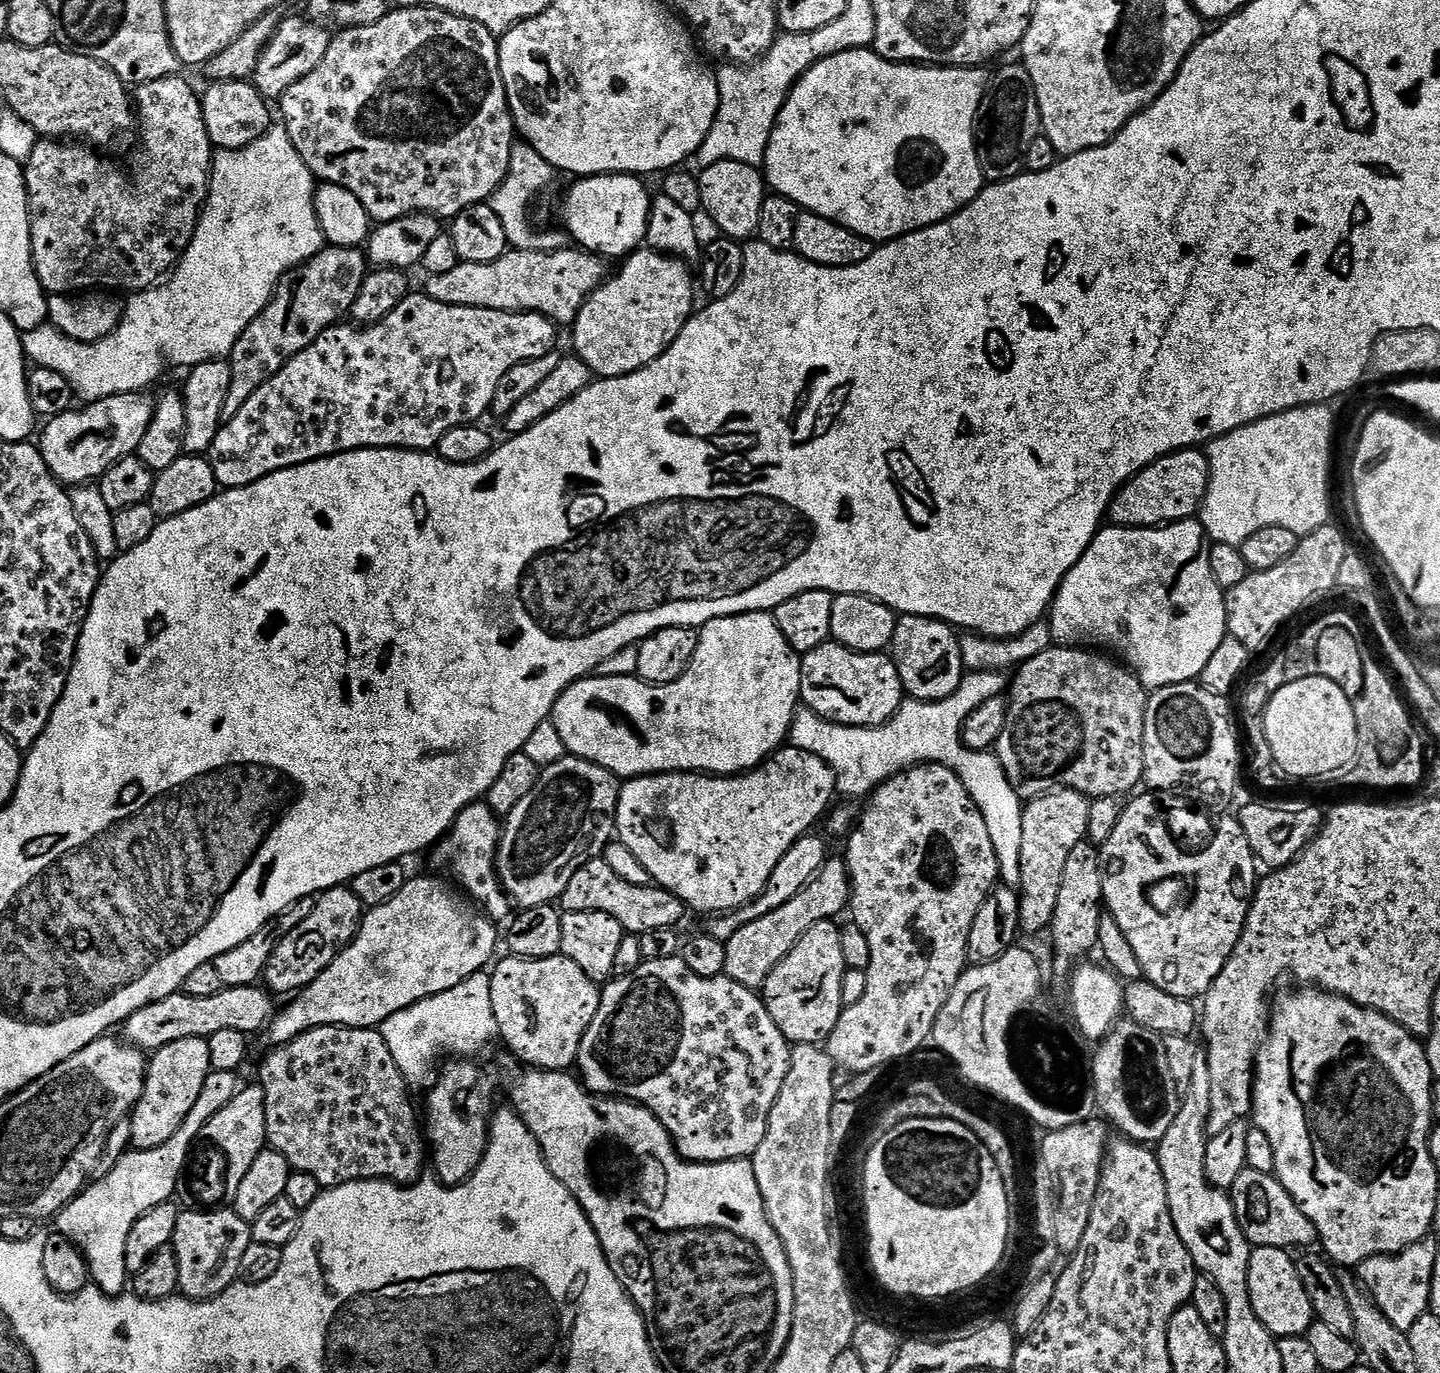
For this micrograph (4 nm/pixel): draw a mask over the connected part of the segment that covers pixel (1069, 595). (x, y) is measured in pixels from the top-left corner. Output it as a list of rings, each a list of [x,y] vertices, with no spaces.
[[[1199,519],[1158,528],[1104,526],[1056,592],[1050,609],[1052,639],[1066,648],[1087,646],[1119,658],[1136,673],[1145,689],[1186,684],[1199,678],[1214,650],[1228,635],[1225,595],[1210,570],[1210,541]]]

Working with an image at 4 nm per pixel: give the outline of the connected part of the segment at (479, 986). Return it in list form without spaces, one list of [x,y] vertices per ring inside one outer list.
[[[487,971],[476,972],[466,982],[454,986],[454,990],[428,996],[406,1010],[398,1010],[398,1014],[380,1025],[380,1036],[409,1085],[416,1086],[428,1075],[431,1077],[443,1052],[449,1052],[452,1058],[476,1058],[492,1039],[497,1039],[498,1022],[494,1018],[494,1002],[490,1002],[491,981]]]

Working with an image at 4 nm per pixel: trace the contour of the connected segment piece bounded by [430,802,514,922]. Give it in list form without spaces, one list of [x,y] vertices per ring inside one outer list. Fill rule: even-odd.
[[[477,802],[466,806],[466,810],[462,810],[458,814],[458,818],[448,830],[448,835],[430,852],[433,866],[441,868],[444,872],[449,872],[449,874],[444,874],[451,877],[453,881],[460,880],[461,886],[465,888],[463,891],[479,905],[484,915],[493,922],[501,922],[500,920],[504,919],[507,921],[514,912],[514,905],[496,874],[496,850],[501,835],[501,821],[492,811],[491,806],[486,802]]]

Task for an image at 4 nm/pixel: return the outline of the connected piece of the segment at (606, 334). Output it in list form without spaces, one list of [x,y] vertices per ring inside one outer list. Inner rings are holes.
[[[647,246],[633,252],[617,268],[620,269],[613,276],[611,273],[610,278],[605,279],[600,287],[588,295],[582,310],[570,325],[572,344],[576,347],[573,348],[575,355],[580,356],[582,362],[586,362],[586,366],[590,366],[593,377],[596,378],[625,376],[642,370],[647,364],[657,360],[676,341],[678,334],[694,314],[692,303],[696,300],[696,292],[698,296],[693,269],[691,272],[688,269],[691,267],[685,261],[674,256],[666,256]]]

